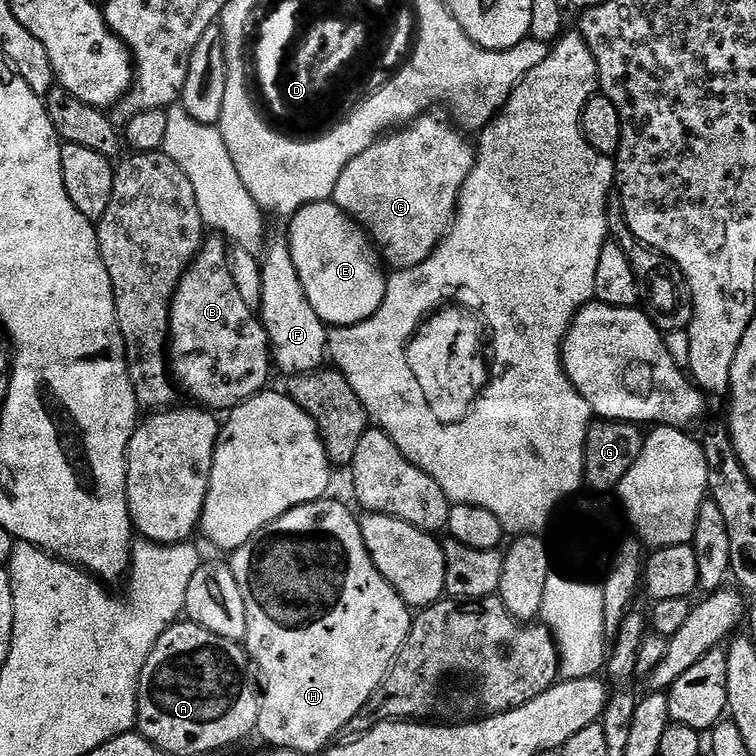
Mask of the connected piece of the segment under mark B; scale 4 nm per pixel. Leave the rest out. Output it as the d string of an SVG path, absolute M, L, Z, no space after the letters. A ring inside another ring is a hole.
M209 235L200 247L199 254L192 259L191 266L184 272L184 277L178 282L170 306L167 350L170 375L183 391L185 388L196 399L193 401L197 405L208 410L231 410L254 398L269 387L268 371L271 373L274 368L264 325L259 315L252 312L250 306L242 302L242 298L238 298L238 290L230 278L229 255L229 245L219 235Z

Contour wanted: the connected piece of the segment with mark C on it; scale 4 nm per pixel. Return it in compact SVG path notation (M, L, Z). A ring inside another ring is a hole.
M434 114L419 116L404 127L387 133L380 137L375 143L371 144L371 146L364 150L358 157L352 159L350 165L346 166L341 177L338 178L338 183L335 186L334 194L332 195L333 203L338 205L342 211L352 217L352 219L364 229L369 235L369 239L376 244L377 252L380 253L381 259L391 269L397 271L420 265L443 240L443 236L448 232L448 229L451 228L452 220L456 214L457 198L460 196L461 188L465 184L466 178L472 172L473 162L475 160L475 147L473 146L473 143L469 143L462 136L464 134L459 129L453 127L447 119L444 121L432 115Z

